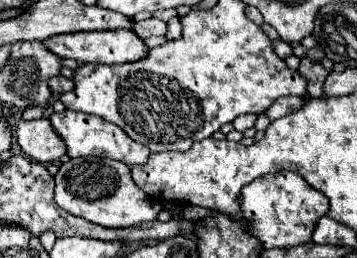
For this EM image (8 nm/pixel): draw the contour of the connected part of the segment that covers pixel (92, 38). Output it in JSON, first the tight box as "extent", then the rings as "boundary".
{"extent":[46,31,150,65],"boundary":[[[86,31],[86,33],[54,35],[54,37],[46,39],[46,47],[60,57],[76,59],[80,65],[82,63],[106,63],[106,65],[132,63],[132,61],[144,59],[150,51],[148,45],[144,43],[144,39],[134,35],[134,31]]]}

